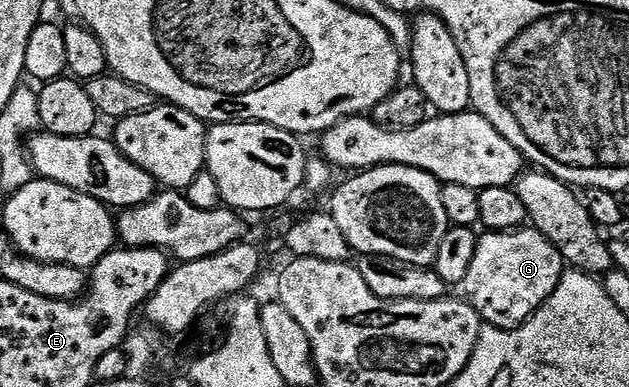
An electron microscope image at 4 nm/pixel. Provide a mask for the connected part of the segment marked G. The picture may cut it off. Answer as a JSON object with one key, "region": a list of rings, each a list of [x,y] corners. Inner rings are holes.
{"region":[[[519,228],[486,232],[479,237],[472,268],[468,268],[465,297],[485,325],[498,330],[515,330],[546,303],[552,292],[556,292],[563,269],[560,252],[538,230]]]}

